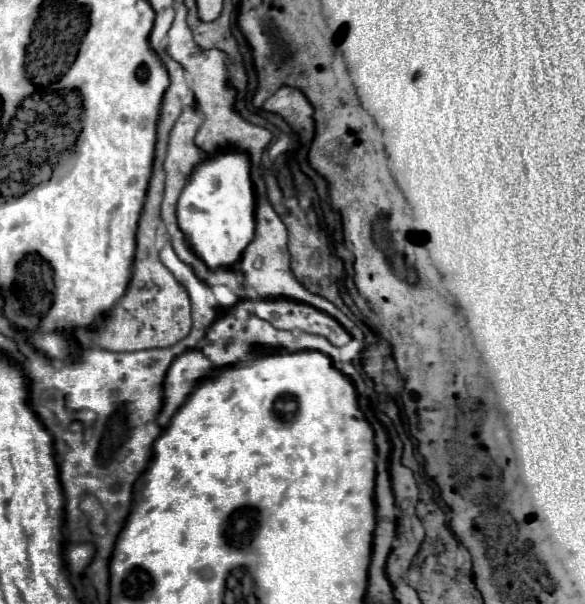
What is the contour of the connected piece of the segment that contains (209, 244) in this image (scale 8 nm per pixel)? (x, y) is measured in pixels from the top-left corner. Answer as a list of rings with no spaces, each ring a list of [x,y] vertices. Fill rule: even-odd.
[[[223,150],[199,162],[179,196],[177,218],[191,248],[209,268],[233,266],[253,240],[255,230],[255,198],[247,152]]]

